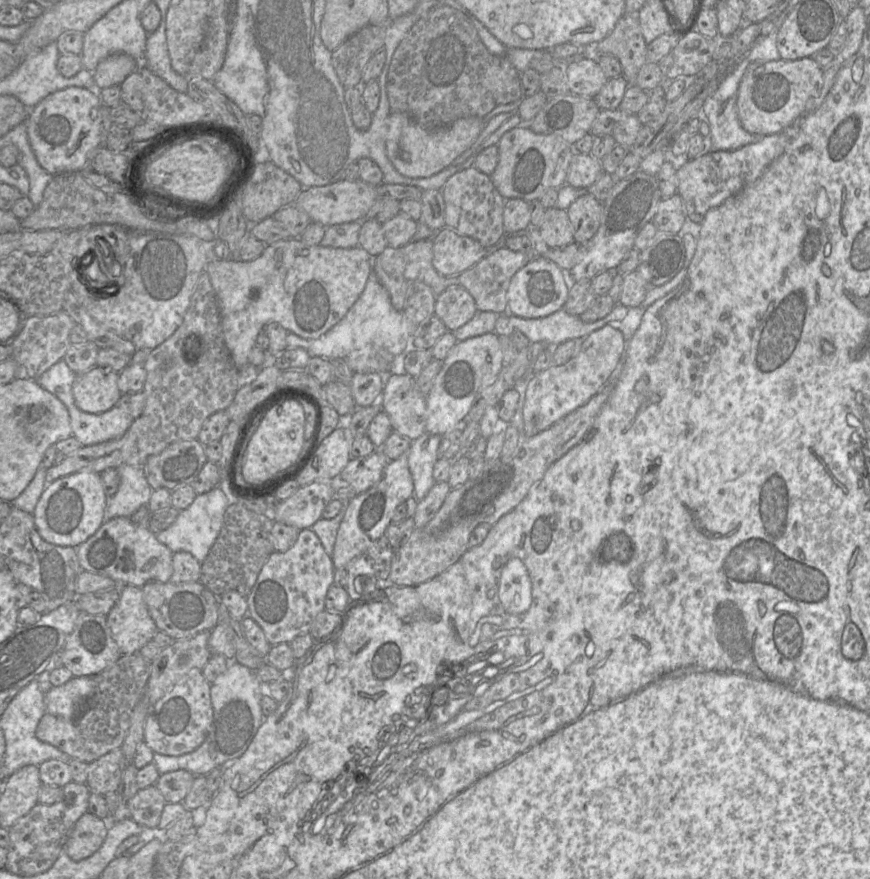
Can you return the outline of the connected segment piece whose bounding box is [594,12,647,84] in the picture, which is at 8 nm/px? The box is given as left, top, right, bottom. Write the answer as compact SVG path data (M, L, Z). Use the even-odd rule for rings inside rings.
M624 12L613 30L594 45L594 51L615 56L622 66L622 76L633 84L646 63L647 52L637 15Z

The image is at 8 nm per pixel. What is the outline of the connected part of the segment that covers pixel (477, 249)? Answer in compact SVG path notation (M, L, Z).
M449 227L434 232L433 266L443 276L468 270L487 254L487 248L475 239L463 236Z

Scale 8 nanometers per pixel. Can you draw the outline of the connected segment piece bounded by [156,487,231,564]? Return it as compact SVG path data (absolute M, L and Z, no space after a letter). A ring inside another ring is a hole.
M219 487L197 495L190 506L180 511L172 525L156 534L156 538L173 553L188 552L202 564L220 533L225 510L230 504L231 499Z

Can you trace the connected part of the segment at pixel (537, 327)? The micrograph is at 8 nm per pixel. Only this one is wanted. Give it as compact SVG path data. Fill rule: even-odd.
M615 304L607 316L591 323L585 323L579 316L569 314L563 308L546 317L522 318L508 314L508 319L531 343L557 346L568 340L586 337L612 321L624 319L627 313L628 307Z

